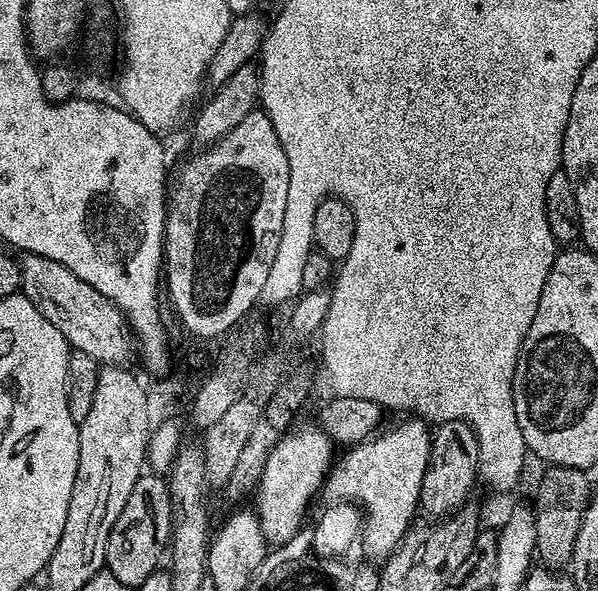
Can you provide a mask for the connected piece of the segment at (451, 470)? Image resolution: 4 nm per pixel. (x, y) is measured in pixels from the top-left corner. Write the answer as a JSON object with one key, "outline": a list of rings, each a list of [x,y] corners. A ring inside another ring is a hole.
{"outline":[[[459,419],[439,424],[431,434],[428,469],[421,482],[419,506],[432,517],[444,517],[460,509],[478,477],[479,441],[477,432]]]}

